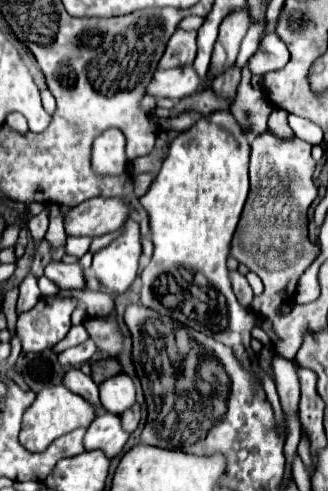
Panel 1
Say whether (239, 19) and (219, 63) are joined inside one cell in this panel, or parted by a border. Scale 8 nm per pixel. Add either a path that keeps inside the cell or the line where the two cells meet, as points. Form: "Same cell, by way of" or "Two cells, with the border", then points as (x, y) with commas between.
Same cell, by way of (229, 61)

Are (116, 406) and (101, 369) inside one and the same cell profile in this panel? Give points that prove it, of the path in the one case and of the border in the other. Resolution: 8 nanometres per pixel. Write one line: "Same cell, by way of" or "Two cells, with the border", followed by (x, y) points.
Two cells, with the border (99, 385), (102, 384), (102, 382), (108, 380), (108, 378), (112, 378), (112, 376), (116, 376), (116, 374), (119, 374), (122, 371)

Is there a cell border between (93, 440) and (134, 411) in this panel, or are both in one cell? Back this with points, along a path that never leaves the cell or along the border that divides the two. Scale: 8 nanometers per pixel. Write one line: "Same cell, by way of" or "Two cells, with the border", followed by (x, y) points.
Two cells, with the border (119, 415), (122, 428), (129, 435)

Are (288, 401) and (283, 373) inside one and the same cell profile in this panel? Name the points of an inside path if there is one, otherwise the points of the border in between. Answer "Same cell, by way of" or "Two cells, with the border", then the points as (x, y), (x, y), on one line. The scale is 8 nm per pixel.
Same cell, by way of (287, 401)

